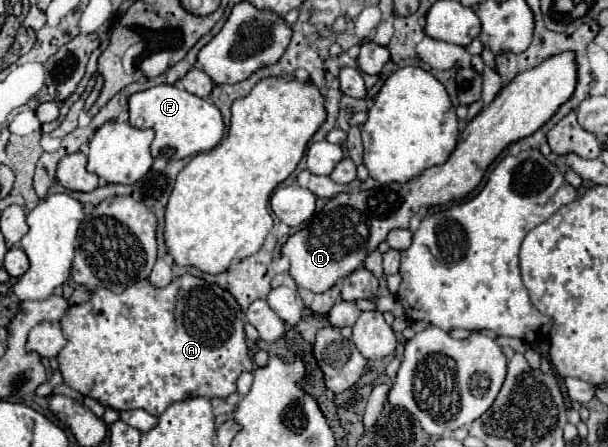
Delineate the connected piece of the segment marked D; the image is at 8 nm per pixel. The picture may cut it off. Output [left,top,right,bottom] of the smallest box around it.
[282,51,576,293]

